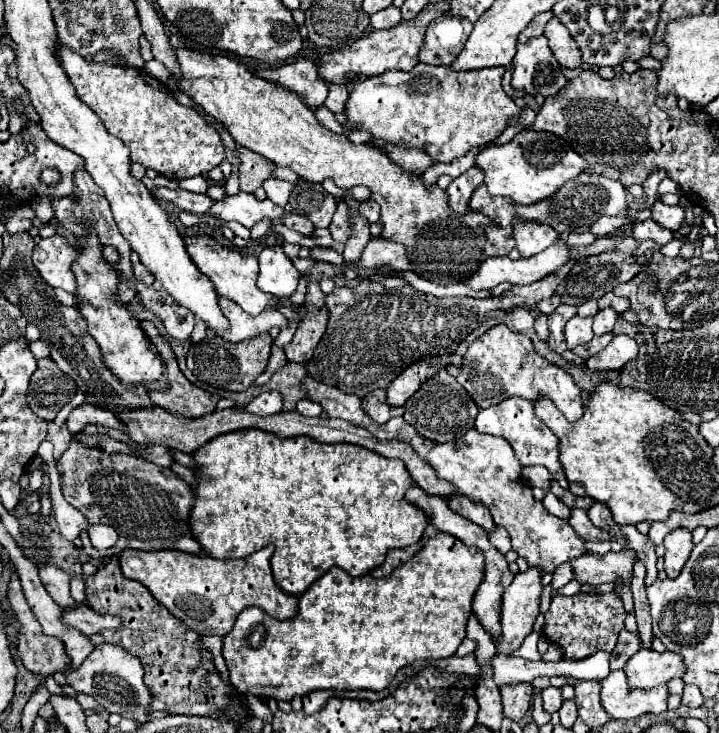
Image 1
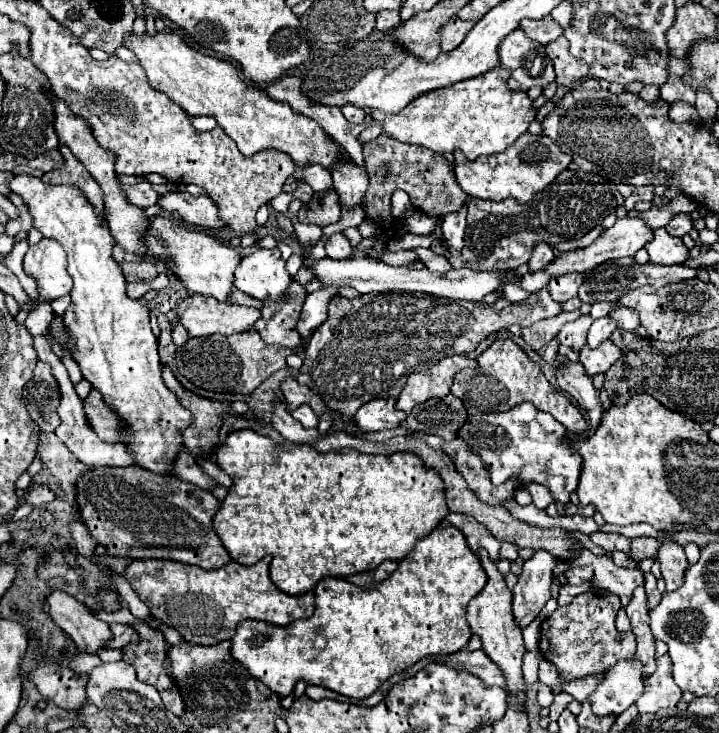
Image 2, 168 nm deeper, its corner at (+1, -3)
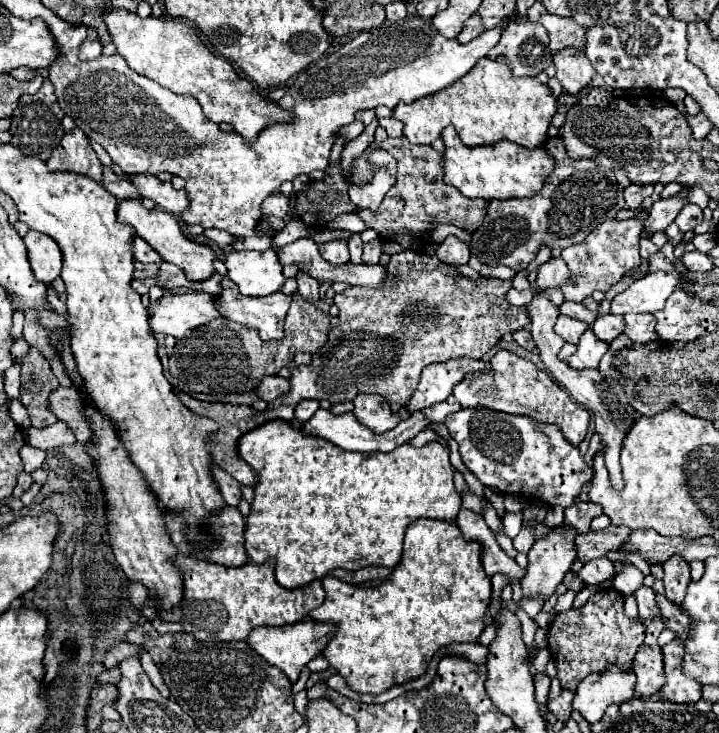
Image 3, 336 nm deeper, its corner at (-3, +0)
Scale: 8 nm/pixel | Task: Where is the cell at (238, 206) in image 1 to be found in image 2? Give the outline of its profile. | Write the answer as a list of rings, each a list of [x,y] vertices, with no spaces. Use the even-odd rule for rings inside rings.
[[[166,192],[160,196],[158,206],[172,214],[180,214],[182,220],[202,228],[222,228],[224,222],[218,218],[218,208],[206,196],[192,196],[188,192]]]

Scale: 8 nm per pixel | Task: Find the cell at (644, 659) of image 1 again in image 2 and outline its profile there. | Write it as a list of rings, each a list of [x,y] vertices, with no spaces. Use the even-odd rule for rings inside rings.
[[[620,660],[616,666],[604,672],[604,678],[598,682],[596,690],[588,696],[590,708],[596,716],[622,714],[632,706],[644,692],[642,680],[642,662],[638,660]]]

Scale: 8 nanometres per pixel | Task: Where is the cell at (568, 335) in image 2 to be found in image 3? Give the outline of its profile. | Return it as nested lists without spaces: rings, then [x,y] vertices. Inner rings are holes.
[[[560,315],[558,321],[556,321],[556,325],[554,325],[554,331],[556,331],[566,343],[574,343],[574,345],[576,345],[576,343],[580,341],[582,333],[584,333],[588,327],[590,327],[588,323],[582,323],[582,321],[576,321],[576,319],[572,319],[572,317]]]

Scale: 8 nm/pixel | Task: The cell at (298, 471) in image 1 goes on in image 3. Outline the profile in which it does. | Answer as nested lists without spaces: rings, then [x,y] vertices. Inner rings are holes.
[[[276,419],[276,421],[268,421],[252,431],[248,431],[246,435],[242,435],[238,439],[236,445],[238,457],[244,459],[258,475],[258,483],[254,485],[254,499],[250,503],[250,513],[246,517],[246,529],[244,529],[244,549],[248,553],[248,559],[252,563],[264,563],[266,557],[274,557],[276,559],[276,581],[286,587],[286,589],[296,589],[302,585],[308,585],[316,579],[322,579],[326,573],[334,571],[334,569],[360,569],[360,567],[372,567],[372,565],[382,565],[382,567],[396,567],[400,557],[402,557],[402,541],[404,541],[404,533],[406,527],[416,521],[418,517],[432,517],[432,519],[440,519],[440,521],[454,521],[458,511],[460,511],[460,495],[454,489],[454,481],[452,481],[452,465],[448,459],[448,449],[444,445],[440,445],[438,441],[426,443],[424,447],[412,447],[412,445],[400,445],[396,451],[392,453],[354,453],[354,451],[344,451],[332,443],[328,443],[326,439],[306,439],[304,435],[300,435],[300,429],[292,427],[290,423]]]

